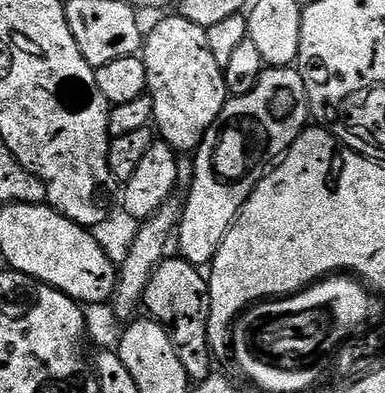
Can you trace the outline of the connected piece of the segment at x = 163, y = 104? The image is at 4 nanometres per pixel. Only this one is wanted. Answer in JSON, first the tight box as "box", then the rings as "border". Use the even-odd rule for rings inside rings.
{"box":[140,16,228,152],"border":[[[181,16],[162,18],[151,30],[149,27],[142,44],[140,57],[146,69],[148,96],[154,105],[153,125],[156,127],[161,141],[168,143],[175,152],[197,151],[202,137],[206,135],[208,128],[212,128],[212,124],[220,116],[220,112],[228,101],[224,68],[220,64],[216,64],[216,60],[208,48],[206,27],[192,24],[192,20]]]}

